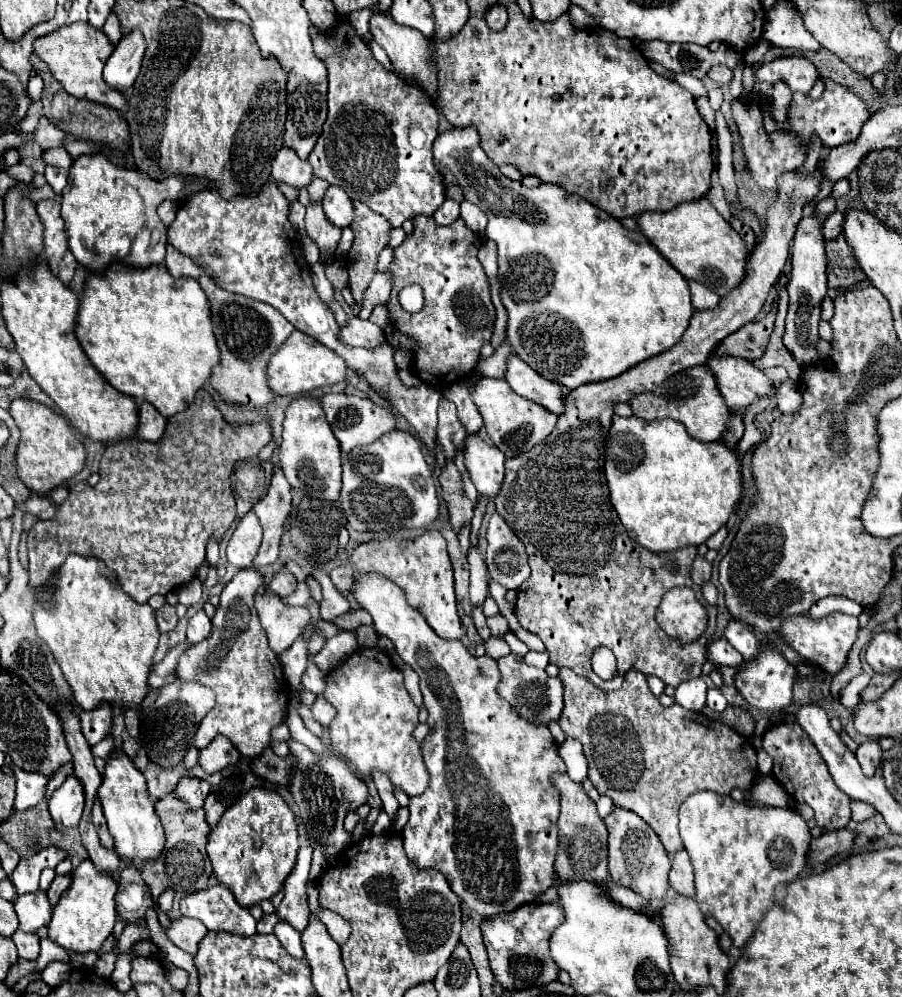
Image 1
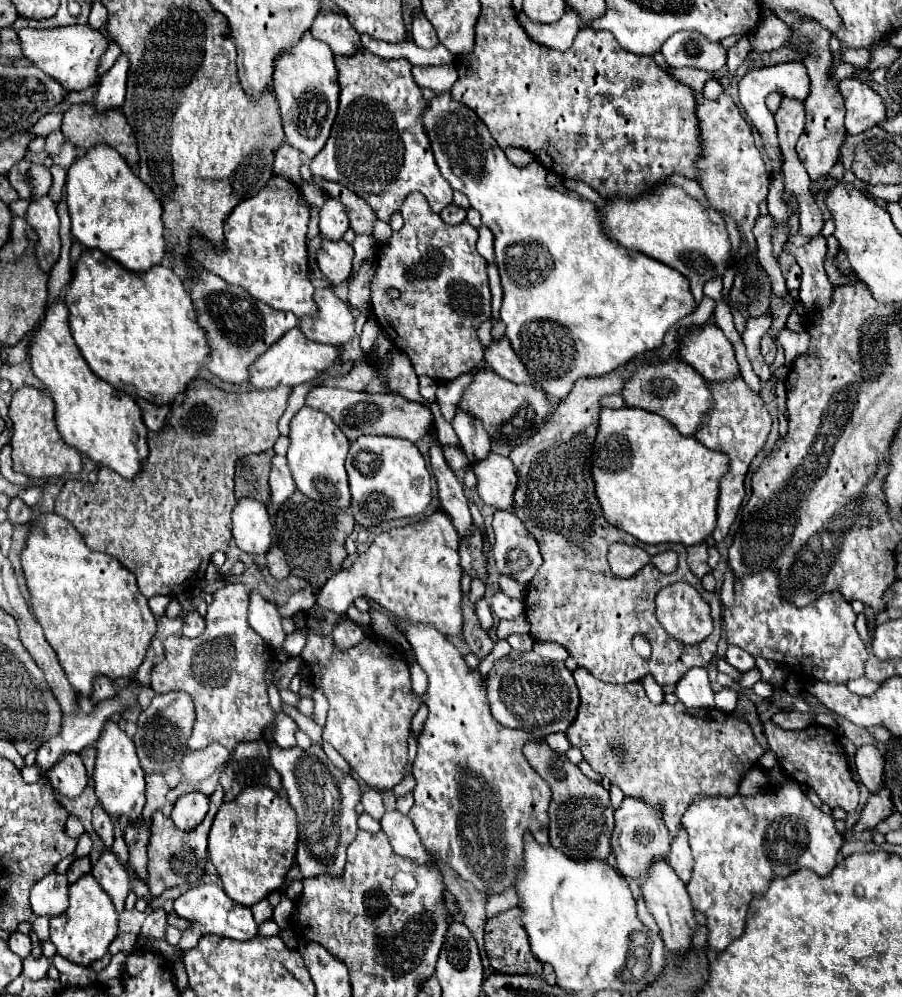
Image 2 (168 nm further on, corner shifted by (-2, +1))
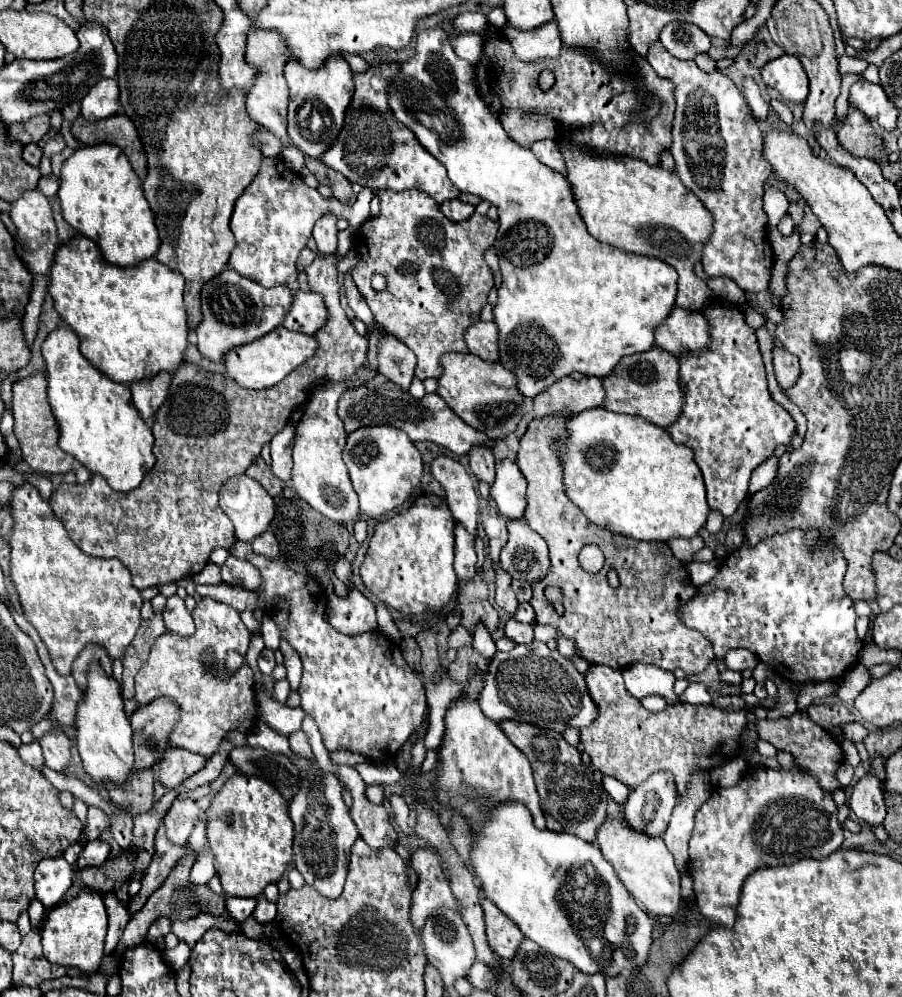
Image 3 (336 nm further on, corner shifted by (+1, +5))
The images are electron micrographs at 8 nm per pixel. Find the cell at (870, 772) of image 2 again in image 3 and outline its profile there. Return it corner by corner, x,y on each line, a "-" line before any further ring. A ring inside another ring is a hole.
868,772
862,780
856,782
850,796
850,808
868,826
878,826
884,822
886,804
884,804
880,782
874,774

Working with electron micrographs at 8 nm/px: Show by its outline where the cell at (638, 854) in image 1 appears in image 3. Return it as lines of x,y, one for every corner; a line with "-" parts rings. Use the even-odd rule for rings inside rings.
656,772
630,792
622,812
630,826
636,830
662,836
666,832
676,800
678,794
674,790
674,776

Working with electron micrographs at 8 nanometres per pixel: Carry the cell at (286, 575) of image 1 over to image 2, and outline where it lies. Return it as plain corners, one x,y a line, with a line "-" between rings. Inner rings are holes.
273,546
273,548
265,554
265,558
267,558
267,570
271,572
273,578
285,580
285,578
289,576
289,566
287,566
287,562
285,562
285,554
283,554
281,548

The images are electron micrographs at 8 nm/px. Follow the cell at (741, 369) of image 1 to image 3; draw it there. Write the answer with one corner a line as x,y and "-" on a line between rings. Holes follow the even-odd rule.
674,306
674,310
670,310
670,318
666,318
666,322
662,322
654,332
654,342
676,356
706,350
710,342
708,322
700,312

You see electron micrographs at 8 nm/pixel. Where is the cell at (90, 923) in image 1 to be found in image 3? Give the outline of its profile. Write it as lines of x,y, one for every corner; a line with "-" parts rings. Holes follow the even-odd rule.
82,890
74,900
58,904
48,912
40,936
44,946
44,958
48,962
64,968
78,968
86,976
96,974
102,964
106,936
106,908
102,898
90,890

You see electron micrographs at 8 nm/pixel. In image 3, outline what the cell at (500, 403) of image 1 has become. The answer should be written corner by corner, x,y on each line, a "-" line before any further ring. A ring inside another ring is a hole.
444,354
442,374
438,378
438,394
444,402
470,426
484,432
488,438
500,440
506,434
514,432
522,412
524,398
516,388
516,378
498,362
486,362
474,354

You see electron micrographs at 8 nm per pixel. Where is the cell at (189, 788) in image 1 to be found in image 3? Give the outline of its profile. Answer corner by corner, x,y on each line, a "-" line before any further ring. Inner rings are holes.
174,800
172,808
164,816
164,826
170,842
182,846
192,834
198,816
200,816
200,810
194,800

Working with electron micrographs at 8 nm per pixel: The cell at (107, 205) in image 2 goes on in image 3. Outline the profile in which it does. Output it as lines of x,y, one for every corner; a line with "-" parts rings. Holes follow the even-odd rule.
96,144
78,148
62,164
58,198
64,220
82,236
98,242
102,256
110,264
134,266
134,262
156,254
160,240
154,214
144,198
140,178
118,146

